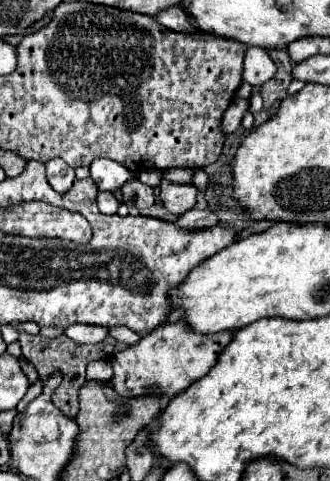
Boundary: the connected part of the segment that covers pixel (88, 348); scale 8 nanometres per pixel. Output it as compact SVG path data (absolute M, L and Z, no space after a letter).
M19 331L19 345L23 351L23 357L35 365L39 379L47 379L55 373L63 375L63 381L59 383L59 387L53 391L53 405L57 409L61 409L61 413L65 417L75 417L79 411L79 389L85 385L85 369L87 363L91 361L99 361L99 359L109 359L113 357L113 345L103 341L103 343L95 343L95 345L77 345L73 343L67 335L55 337L55 339L47 339L43 335L29 335L25 331Z

